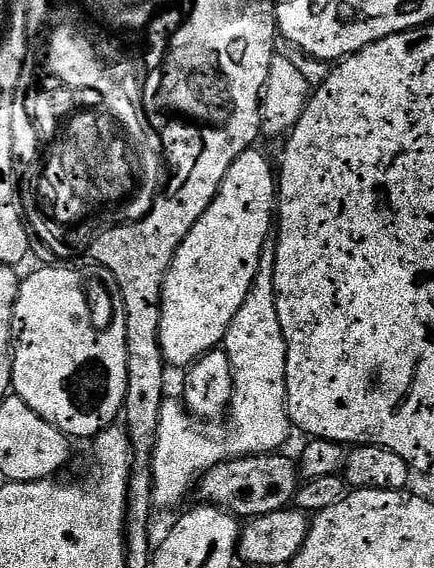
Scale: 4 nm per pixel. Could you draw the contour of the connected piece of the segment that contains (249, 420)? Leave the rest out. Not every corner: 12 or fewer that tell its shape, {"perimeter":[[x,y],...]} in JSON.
{"perimeter":[[272,264],[257,270],[223,351],[229,442],[161,406],[153,505],[177,506],[230,458],[289,438],[287,344]]}

